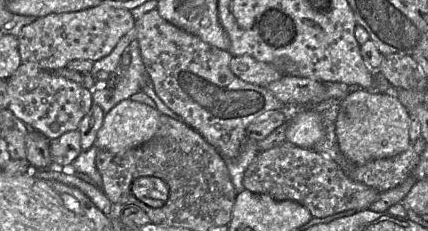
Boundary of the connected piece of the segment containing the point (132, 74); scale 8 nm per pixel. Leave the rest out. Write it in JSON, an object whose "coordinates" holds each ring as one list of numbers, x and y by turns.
{"coordinates":[[136,40,128,45,127,52,131,56,129,66,125,69,118,67,105,83,91,90,93,103,98,104,104,113,109,112,122,100,130,99,146,84,151,84]]}

